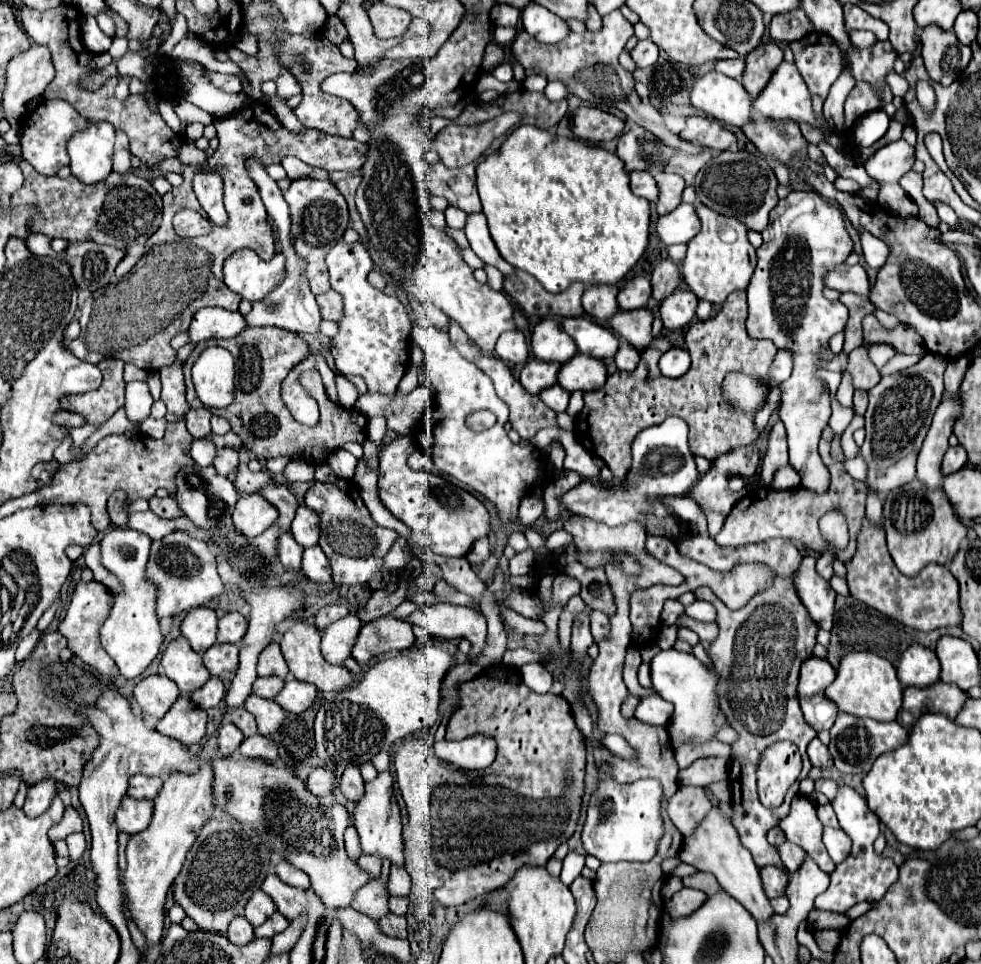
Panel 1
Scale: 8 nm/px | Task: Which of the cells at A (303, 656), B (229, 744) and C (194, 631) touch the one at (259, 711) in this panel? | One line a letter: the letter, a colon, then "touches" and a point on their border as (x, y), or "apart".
A: apart
B: apart
C: apart

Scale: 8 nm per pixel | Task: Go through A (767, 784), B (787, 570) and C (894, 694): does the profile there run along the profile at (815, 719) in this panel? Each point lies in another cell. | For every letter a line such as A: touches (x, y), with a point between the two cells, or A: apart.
A: apart
B: touches (798, 698)
C: touches (830, 698)

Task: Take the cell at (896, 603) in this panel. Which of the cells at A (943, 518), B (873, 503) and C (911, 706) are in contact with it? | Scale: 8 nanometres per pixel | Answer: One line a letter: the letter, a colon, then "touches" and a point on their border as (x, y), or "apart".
A: touches (894, 561)
B: touches (872, 522)
C: apart

